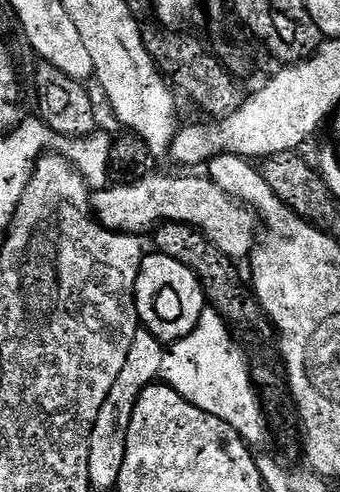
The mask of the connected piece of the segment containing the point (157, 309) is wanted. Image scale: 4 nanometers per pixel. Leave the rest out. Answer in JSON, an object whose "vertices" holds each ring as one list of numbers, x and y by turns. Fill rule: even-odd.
{"vertices":[[158,253,150,254,144,254,141,258,140,267,133,278,131,299,132,302,133,299,135,301,137,315,143,323,142,328,152,334,161,344,170,345,178,341,178,339,186,337,196,327,198,319,200,319,201,314,203,314,207,307,207,298,201,286,201,281,189,268,183,267,182,264,175,262,169,256]]}

